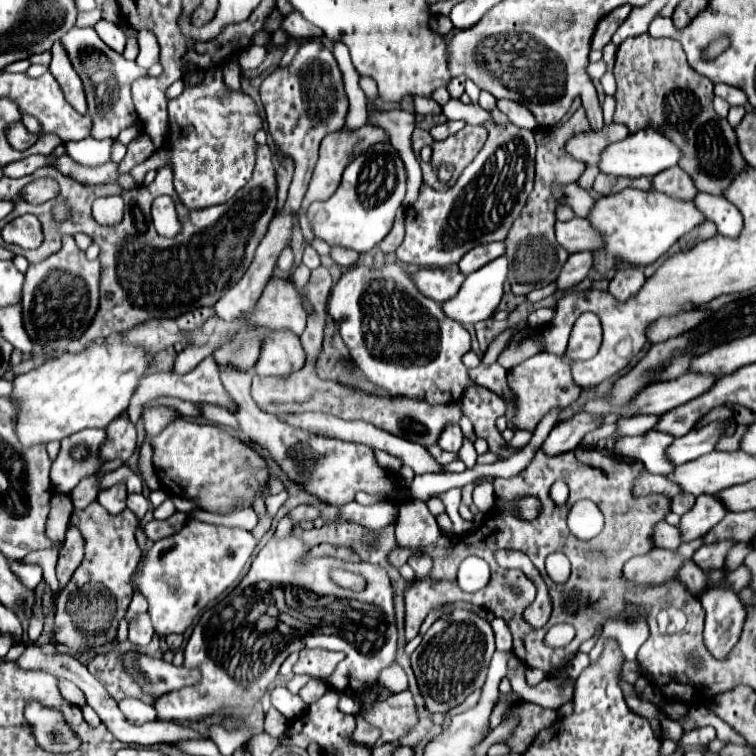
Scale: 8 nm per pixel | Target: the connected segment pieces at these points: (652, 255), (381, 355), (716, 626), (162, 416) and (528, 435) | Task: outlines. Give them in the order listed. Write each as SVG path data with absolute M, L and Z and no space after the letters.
M622 190L612 196L604 196L596 200L596 206L590 212L590 222L602 232L606 246L598 252L598 264L594 268L600 274L606 274L610 268L606 268L606 258L614 260L614 256L638 264L638 266L648 266L656 262L662 254L666 254L678 238L686 236L690 230L706 222L706 216L698 210L694 200L680 200L672 198L668 194L662 194L658 190Z
M384 262L378 268L364 264L348 268L330 294L328 312L334 318L356 366L388 394L414 396L430 404L450 404L458 402L458 396L470 386L466 366L462 364L462 356L470 350L470 334L462 324L448 318L438 302L416 288L410 272L400 262Z
M708 570L706 572L708 586L700 592L700 604L706 610L706 628L704 628L704 644L712 652L714 658L726 658L732 646L738 642L738 636L742 632L744 624L744 608L738 596L724 586L726 572L724 570Z
M150 408L150 410L146 410L142 414L142 420L144 420L148 436L150 434L158 434L166 424L170 424L176 418L178 418L178 414L168 410L168 408Z
M516 430L514 438L512 438L508 444L510 444L510 446L516 446L516 448L524 448L524 446L532 440L532 436L534 436L534 432L528 432L528 430Z

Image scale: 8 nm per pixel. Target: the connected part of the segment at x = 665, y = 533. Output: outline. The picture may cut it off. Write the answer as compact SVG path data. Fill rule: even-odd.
M668 522L658 524L656 534L654 534L654 542L658 548L664 550L678 550L678 546L682 544L682 534L676 526L670 526Z

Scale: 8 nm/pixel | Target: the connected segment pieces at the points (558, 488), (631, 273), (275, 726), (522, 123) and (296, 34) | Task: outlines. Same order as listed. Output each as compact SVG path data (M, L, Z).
M556 482L554 488L552 488L552 492L550 492L550 498L552 498L556 504L564 504L566 498L568 498L568 488L566 488L566 484Z
M626 270L626 272L616 272L616 276L610 280L608 292L618 300L626 302L632 296L638 294L638 290L644 286L646 276L642 270Z
M270 708L266 712L266 722L264 722L264 730L270 734L270 736L280 736L282 732L286 732L286 724L288 720L274 708Z
M498 100L498 108L510 118L512 124L516 124L518 128L528 128L528 130L536 130L538 128L538 122L536 118L532 116L532 112L520 104L520 102L514 102L514 100Z
M290 12L280 26L286 34L290 34L290 38L322 38L322 32L318 32L318 28L314 28L310 22L302 20L302 16L298 16L298 12Z

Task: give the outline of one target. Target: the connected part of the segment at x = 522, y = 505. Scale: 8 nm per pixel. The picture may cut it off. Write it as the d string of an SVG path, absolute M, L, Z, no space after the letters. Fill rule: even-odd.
M526 498L526 500L518 502L518 516L530 520L530 516L534 516L534 512L538 512L538 500Z

